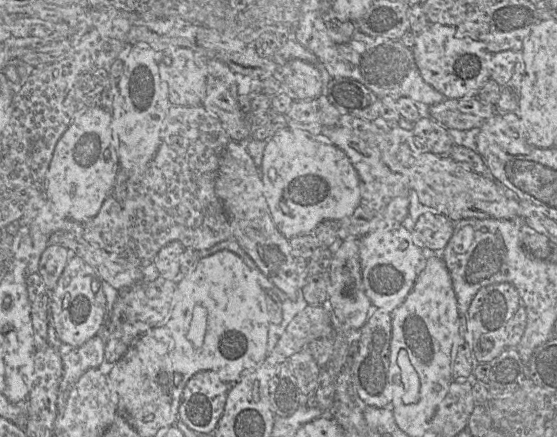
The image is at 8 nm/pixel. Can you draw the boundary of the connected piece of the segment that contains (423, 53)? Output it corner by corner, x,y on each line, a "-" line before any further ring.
430,23
417,34
412,51
422,78
445,98
476,97
480,88
491,78
493,53
455,26

